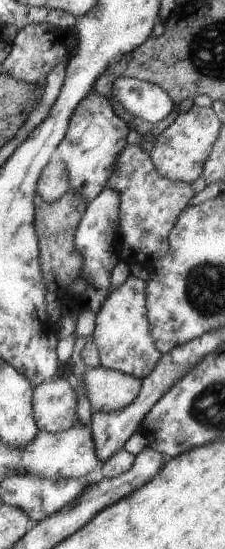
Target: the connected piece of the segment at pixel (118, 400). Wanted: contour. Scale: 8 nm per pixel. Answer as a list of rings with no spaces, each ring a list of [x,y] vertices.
[[[86,367],[83,374],[85,395],[92,412],[118,411],[128,407],[140,393],[142,380],[106,367]]]

